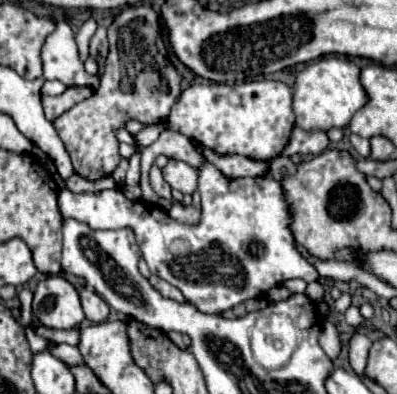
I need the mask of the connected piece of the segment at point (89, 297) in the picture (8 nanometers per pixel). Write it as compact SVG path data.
M79 288L79 296L81 296L85 318L89 318L95 324L107 320L109 306L107 306L107 302L99 294L95 294L93 290L87 290L87 288Z

